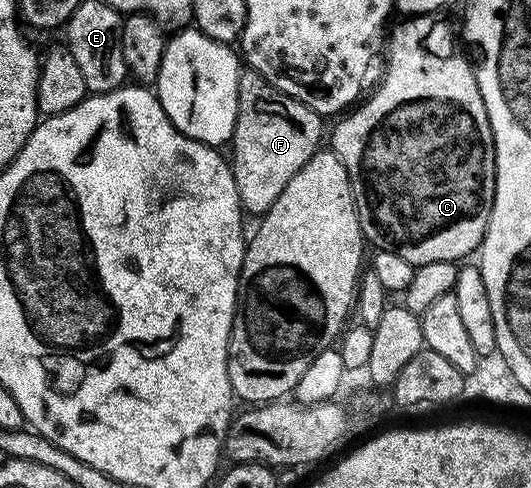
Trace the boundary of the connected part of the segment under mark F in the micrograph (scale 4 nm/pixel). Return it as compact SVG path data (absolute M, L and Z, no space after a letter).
M247 68L240 73L239 87L237 88L237 120L235 121L235 131L231 137L229 149L235 155L229 158L229 169L233 172L233 180L237 184L237 196L239 197L240 204L243 205L244 211L248 215L255 214L254 216L262 216L267 213L267 210L273 204L273 200L277 200L277 196L281 196L281 192L285 192L285 184L289 184L289 180L293 180L293 176L297 176L297 172L301 172L301 168L306 162L321 149L322 140L325 138L325 130L323 134L324 119L315 110L310 110L305 104L301 104L296 98L291 98L285 92L281 92L277 88L273 88L273 84L269 84L262 78L255 70Z

